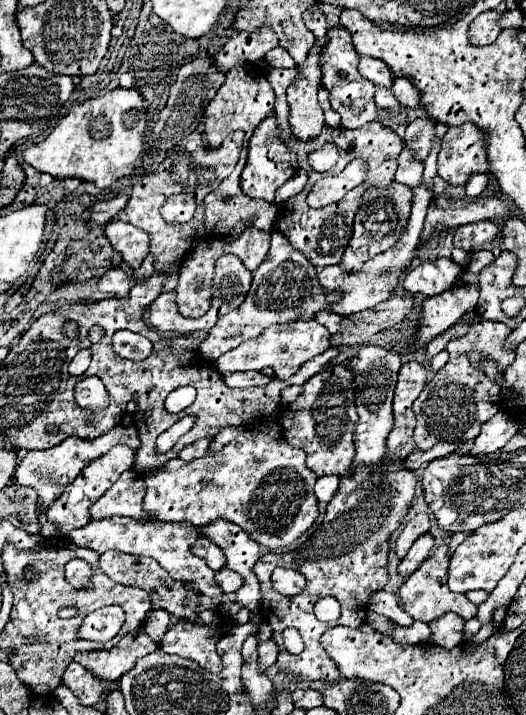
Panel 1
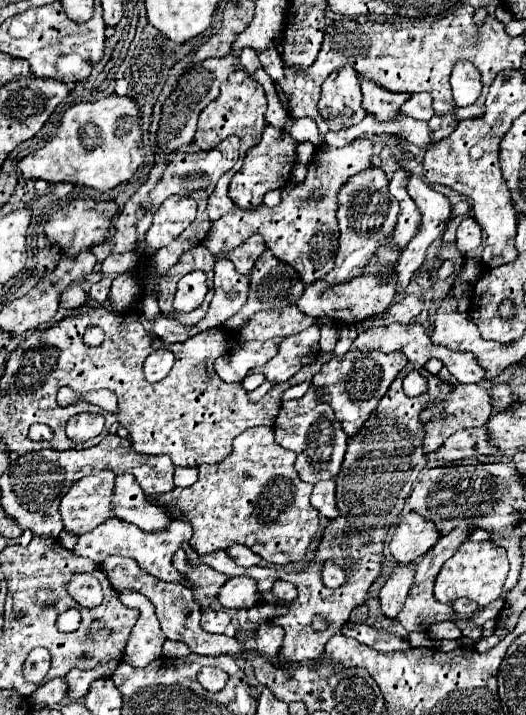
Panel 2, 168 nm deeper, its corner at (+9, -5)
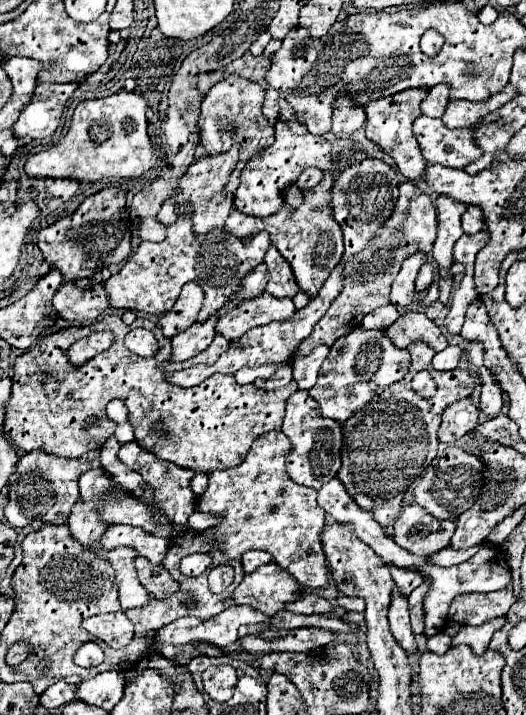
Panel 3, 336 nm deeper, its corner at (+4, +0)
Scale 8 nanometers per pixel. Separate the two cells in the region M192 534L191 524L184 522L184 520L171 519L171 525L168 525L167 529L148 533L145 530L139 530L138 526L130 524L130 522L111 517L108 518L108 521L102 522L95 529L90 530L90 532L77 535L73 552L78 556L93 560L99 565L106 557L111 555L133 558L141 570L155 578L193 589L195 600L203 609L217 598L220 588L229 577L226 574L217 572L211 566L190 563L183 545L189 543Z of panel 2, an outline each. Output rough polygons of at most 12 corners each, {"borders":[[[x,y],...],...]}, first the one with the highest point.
{"borders":[[[111,517],[77,535],[73,552],[99,565],[133,558],[155,578],[193,589],[174,553],[193,528],[171,519],[148,533]],[[184,549],[176,569],[193,581],[201,609],[217,598],[229,578],[211,566],[193,565]]]}

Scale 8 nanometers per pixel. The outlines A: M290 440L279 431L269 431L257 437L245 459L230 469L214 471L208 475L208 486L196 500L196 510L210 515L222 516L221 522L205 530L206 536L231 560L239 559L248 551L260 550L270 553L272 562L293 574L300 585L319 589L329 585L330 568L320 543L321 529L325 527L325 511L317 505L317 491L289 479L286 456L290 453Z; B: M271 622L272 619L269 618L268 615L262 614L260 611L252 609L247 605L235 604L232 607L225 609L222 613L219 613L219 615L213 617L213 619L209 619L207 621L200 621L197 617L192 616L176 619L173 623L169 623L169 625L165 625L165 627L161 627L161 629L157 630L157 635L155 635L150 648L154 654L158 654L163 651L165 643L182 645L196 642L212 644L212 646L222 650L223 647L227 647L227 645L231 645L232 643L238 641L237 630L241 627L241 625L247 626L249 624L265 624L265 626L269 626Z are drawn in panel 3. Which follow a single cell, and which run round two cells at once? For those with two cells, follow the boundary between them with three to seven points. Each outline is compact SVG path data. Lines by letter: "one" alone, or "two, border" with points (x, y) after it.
A: one
B: one

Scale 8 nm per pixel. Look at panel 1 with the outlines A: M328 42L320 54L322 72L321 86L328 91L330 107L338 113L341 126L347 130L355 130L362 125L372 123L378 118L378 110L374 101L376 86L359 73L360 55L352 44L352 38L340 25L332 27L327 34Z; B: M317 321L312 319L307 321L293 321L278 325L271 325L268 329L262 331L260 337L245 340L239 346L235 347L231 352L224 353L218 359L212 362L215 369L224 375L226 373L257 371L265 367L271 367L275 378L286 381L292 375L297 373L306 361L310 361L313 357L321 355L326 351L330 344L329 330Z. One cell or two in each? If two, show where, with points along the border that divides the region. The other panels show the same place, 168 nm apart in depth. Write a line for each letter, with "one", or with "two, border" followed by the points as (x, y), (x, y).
A: one
B: one

